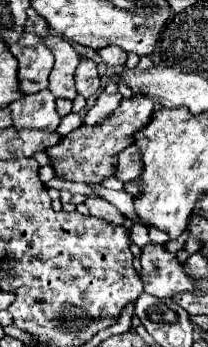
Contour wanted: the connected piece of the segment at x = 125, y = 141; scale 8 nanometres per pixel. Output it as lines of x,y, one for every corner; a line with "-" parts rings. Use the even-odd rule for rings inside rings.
133,94
131,98
123,98
115,114
107,118
107,122
101,122
99,126
79,126
71,134
63,136
63,140
57,146
51,146
47,150
51,158
51,166
57,176
65,180
79,180
79,182
101,182
107,176
113,176
115,162
117,162
117,152
129,146
131,134
147,126
151,122
155,110
155,100
147,94

